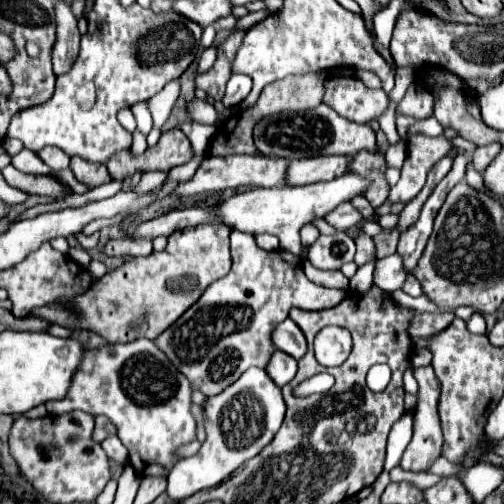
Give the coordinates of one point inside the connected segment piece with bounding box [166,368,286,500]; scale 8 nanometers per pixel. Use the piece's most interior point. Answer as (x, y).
(254, 403)

